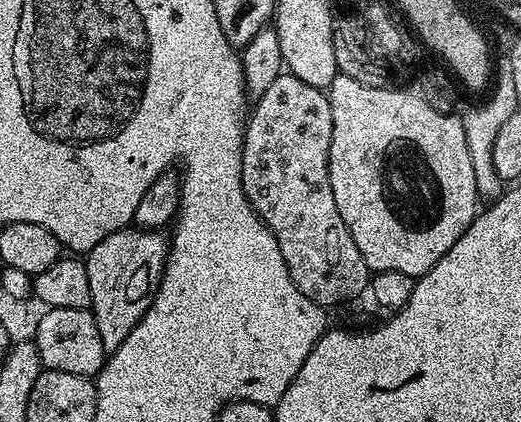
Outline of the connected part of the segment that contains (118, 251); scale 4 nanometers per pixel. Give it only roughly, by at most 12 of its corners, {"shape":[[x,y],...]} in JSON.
{"shape":[[112,230],[85,251],[89,311],[113,352],[148,312],[167,235]]}

